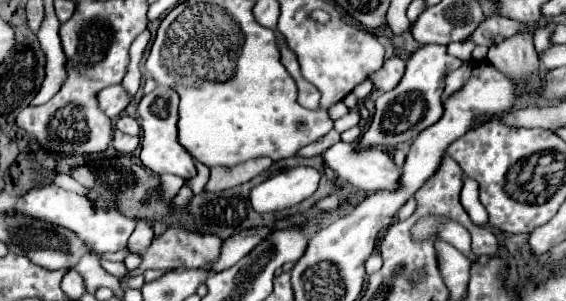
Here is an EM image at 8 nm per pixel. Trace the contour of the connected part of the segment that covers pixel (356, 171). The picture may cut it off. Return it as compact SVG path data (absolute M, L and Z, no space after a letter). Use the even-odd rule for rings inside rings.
M338 142L334 144L332 148L328 148L324 154L324 162L342 178L342 180L348 180L352 186L372 194L372 192L382 192L382 190L398 190L398 178L402 176L400 174L400 168L394 164L392 156L384 150L376 150L376 148L366 148L366 150L360 150L358 144L346 144L346 142Z

